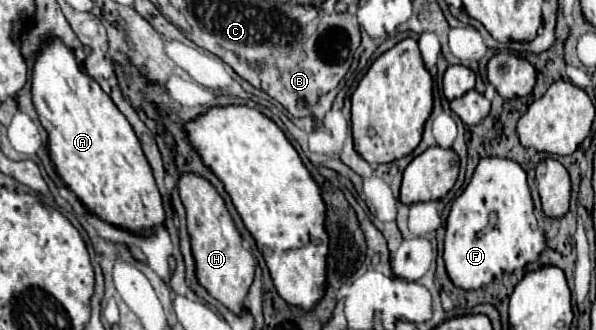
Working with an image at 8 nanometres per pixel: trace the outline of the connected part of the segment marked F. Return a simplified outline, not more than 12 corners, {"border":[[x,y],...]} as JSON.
{"border":[[480,159],[446,221],[452,283],[536,261],[526,171]]}

